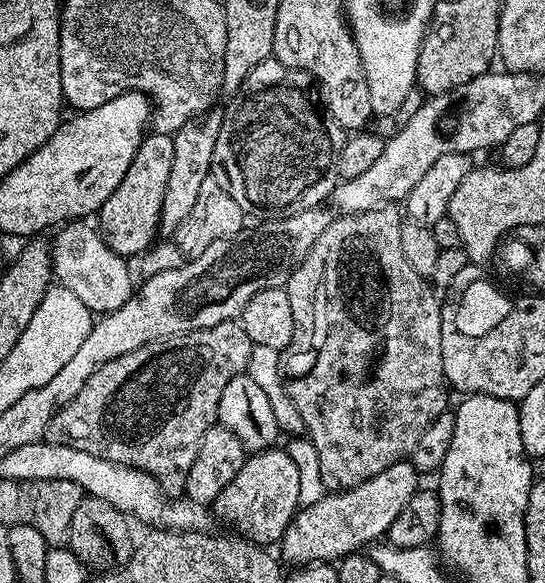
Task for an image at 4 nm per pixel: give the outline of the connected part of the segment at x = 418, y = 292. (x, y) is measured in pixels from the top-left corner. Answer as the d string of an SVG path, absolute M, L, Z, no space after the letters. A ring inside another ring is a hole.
M385 205L373 211L363 211L357 215L344 213L333 218L332 224L318 237L318 241L314 241L308 256L293 269L286 284L290 310L294 312L294 337L290 345L280 352L280 374L290 401L294 401L300 411L304 431L312 438L312 447L320 462L320 479L328 486L325 488L329 492L345 491L354 485L362 485L362 481L370 481L370 477L382 473L382 469L390 469L390 465L405 462L411 456L414 445L418 445L418 437L422 437L426 425L430 425L430 421L434 421L446 409L447 403L444 402L449 392L442 369L442 308L436 300L437 292L433 284L425 276L414 273L410 261L406 261L406 256L402 254L402 215L396 210L395 206ZM316 370L324 375L316 375Z

